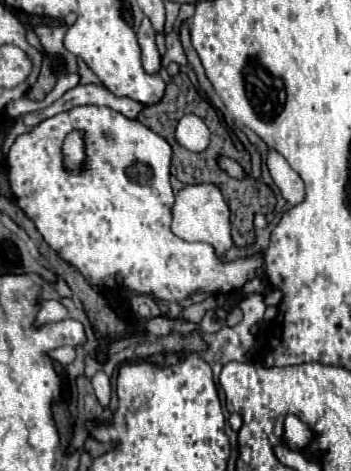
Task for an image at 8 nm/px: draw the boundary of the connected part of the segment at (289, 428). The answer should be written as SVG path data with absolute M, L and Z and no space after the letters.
M288 416L284 422L284 438L290 450L300 452L312 440L312 430L308 430L308 426L302 426L302 422L296 416Z

